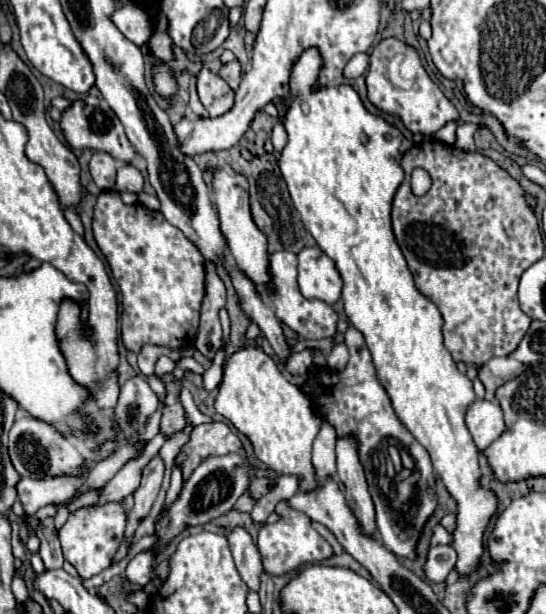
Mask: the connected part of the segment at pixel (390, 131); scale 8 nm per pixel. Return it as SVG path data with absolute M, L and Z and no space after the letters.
M306 48L292 66L290 94L292 102L284 118L288 132L288 144L282 150L278 166L288 184L292 202L302 218L304 228L314 236L316 244L328 254L342 276L342 300L344 310L352 326L356 326L370 348L378 380L386 388L394 412L410 434L428 450L436 476L444 482L450 496L456 500L456 528L450 534L450 546L456 550L458 560L454 570L460 578L468 578L480 564L484 554L484 532L498 510L498 498L492 490L480 484L480 454L464 424L466 408L476 400L472 380L458 372L450 352L442 344L442 316L438 308L418 292L414 278L406 266L406 260L396 244L390 226L392 198L404 172L400 168L400 156L414 146L394 126L380 116L370 114L356 90L348 84L340 86L316 86L322 70L322 54L318 48Z

